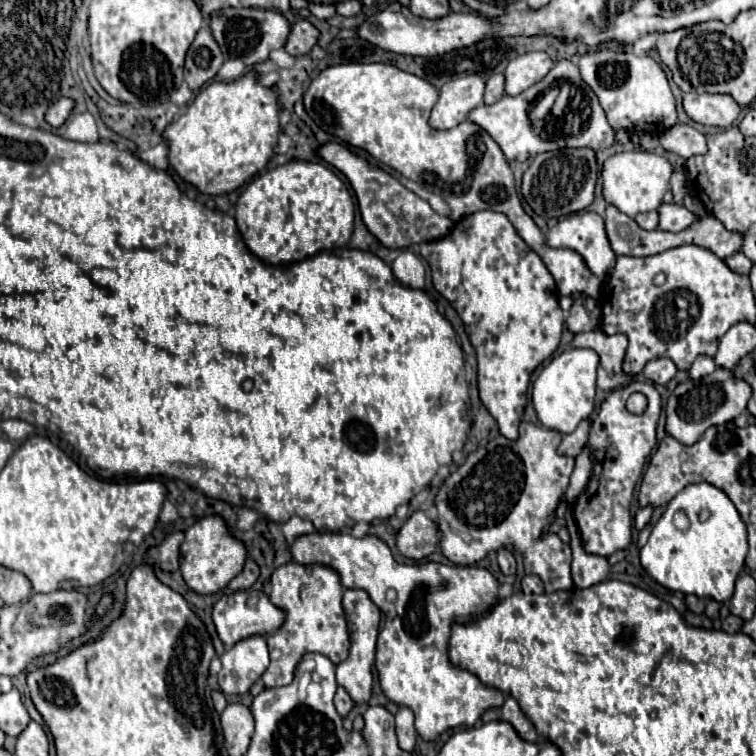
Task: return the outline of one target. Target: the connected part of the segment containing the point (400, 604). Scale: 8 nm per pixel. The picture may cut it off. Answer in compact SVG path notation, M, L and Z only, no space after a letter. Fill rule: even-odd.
M308 533L290 545L292 559L300 565L324 565L334 569L342 577L344 587L356 587L364 589L370 599L384 611L388 617L384 623L384 629L378 635L378 647L376 647L376 669L378 679L384 695L394 701L396 705L410 707L416 715L416 731L424 741L438 739L444 731L452 727L472 727L488 709L502 707L504 705L504 693L490 689L480 683L480 679L468 671L462 671L448 661L448 635L450 635L450 623L460 621L466 623L486 611L490 611L496 605L498 599L498 581L480 567L456 567L456 565L442 565L442 563L424 563L424 565L400 565L392 557L388 545L374 537L366 535L364 539L356 539L348 533ZM394 589L396 599L388 603L386 593Z

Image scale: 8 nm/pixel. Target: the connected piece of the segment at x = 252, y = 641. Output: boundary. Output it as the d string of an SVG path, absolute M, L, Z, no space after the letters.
M252 635L238 641L232 649L220 657L222 669L218 673L218 685L224 695L246 693L262 673L268 669L268 645L264 635Z

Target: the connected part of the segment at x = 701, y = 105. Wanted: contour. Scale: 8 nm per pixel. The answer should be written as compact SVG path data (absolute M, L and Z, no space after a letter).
M686 93L682 97L682 107L692 121L716 127L730 127L742 111L730 95Z

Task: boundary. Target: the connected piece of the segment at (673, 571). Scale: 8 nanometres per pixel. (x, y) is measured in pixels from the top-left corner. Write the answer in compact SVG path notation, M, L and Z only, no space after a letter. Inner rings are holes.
M694 483L682 489L666 507L660 521L654 525L648 543L640 551L640 563L646 573L670 591L692 593L700 599L710 597L716 601L728 601L734 593L734 583L744 557L748 553L746 525L740 519L734 503L724 491L710 483ZM676 511L684 511L690 519L688 529L678 529L672 519Z

